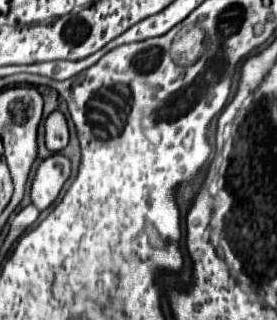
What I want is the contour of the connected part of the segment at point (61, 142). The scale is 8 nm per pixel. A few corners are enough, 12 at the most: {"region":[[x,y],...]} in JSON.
{"region":[[59,110],[45,120],[45,144],[59,152],[69,142],[67,120]]}

